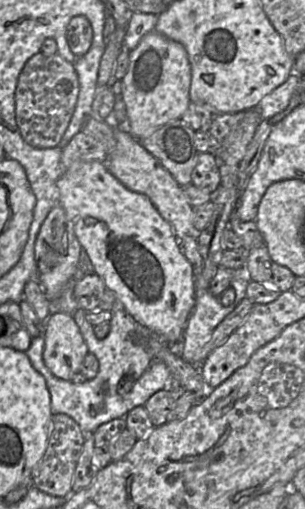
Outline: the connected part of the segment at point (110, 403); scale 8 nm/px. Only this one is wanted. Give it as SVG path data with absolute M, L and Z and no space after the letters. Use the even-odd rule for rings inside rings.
M117 305L112 311L109 321L110 330L104 339L98 339L94 333L94 326L85 318L86 311L77 309L72 317L78 326L80 333L87 345L88 351L93 354L99 363L97 375L83 383L76 384L55 377L43 362L44 333L31 339L29 348L25 351L32 367L40 373L46 382L50 394L50 408L52 414L66 414L71 417L85 435L91 435L100 425L113 419L124 416L137 406L144 406L146 401L157 391L164 390L166 380L170 376L167 366L161 361L152 361L152 355L146 347L137 342L134 336L156 337L153 333L143 328L121 305ZM125 375L131 375L135 379L132 389L119 395L118 384ZM102 405L103 412L96 415L93 406Z

